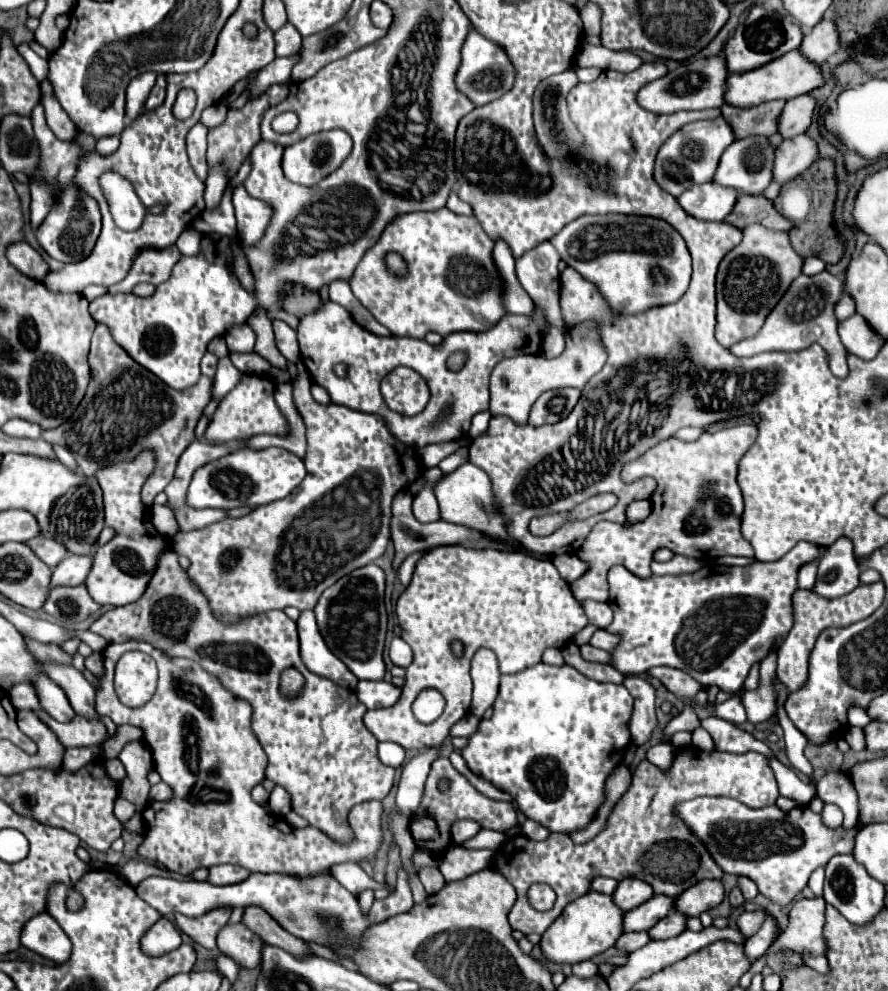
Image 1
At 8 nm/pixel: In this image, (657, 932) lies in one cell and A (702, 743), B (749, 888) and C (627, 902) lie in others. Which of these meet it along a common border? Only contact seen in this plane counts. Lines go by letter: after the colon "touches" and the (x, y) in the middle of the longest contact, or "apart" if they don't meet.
A: apart
B: apart
C: apart

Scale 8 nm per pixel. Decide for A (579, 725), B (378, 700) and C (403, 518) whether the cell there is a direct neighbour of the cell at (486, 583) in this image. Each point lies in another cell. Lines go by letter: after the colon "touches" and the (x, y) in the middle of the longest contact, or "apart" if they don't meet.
A: touches (521, 670)
B: touches (387, 706)
C: touches (443, 544)

